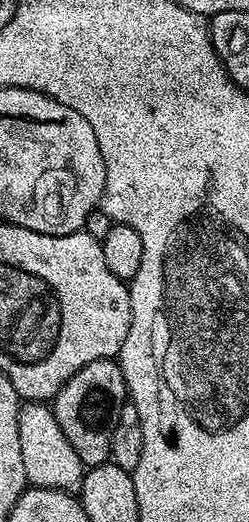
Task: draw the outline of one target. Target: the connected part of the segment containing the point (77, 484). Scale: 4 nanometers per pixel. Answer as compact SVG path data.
M42 401L20 404L17 419L17 439L21 439L21 463L25 463L28 486L36 489L56 489L62 493L78 494L83 487L85 466L81 455L73 451L73 443L65 439L61 423L57 423L55 410Z

